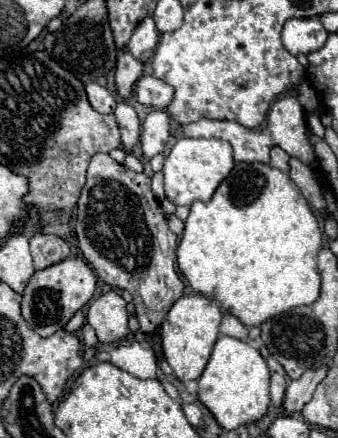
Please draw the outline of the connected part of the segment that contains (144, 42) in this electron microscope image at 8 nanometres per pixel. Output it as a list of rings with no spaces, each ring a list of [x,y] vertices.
[[[148,17],[134,29],[128,47],[130,47],[130,53],[134,59],[146,63],[154,55],[156,43],[158,43],[158,29],[154,25],[154,19]]]

